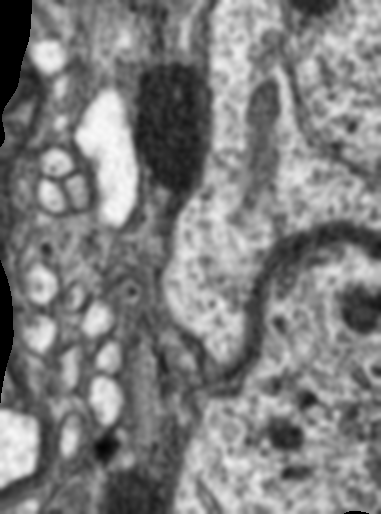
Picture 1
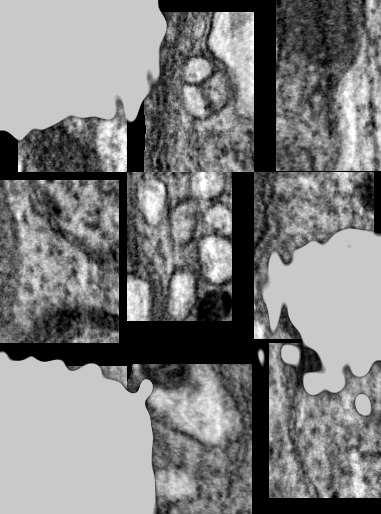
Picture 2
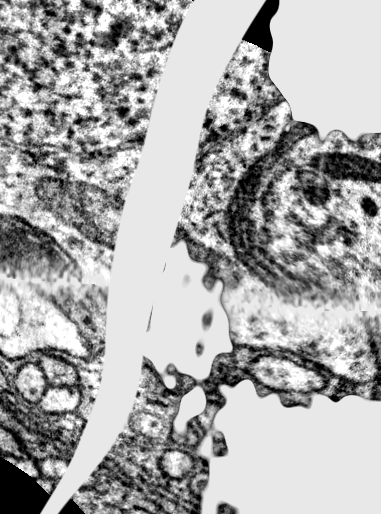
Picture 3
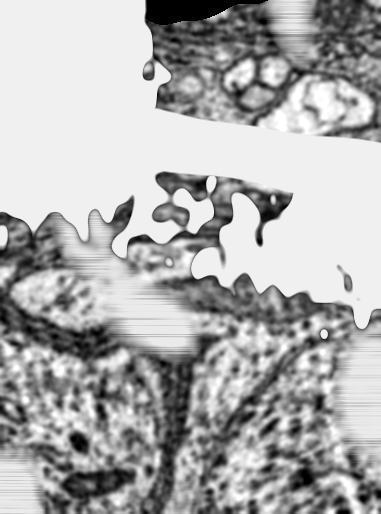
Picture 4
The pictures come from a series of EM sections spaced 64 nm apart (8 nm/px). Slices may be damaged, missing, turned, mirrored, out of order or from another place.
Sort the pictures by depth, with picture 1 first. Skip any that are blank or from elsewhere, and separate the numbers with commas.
1, 2, 3, 4

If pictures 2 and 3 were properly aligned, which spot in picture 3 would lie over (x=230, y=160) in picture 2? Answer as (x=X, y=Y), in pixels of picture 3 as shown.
(x=163, y=412)

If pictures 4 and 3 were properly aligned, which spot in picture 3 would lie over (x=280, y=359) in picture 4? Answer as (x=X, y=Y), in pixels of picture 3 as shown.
(x=118, y=157)

